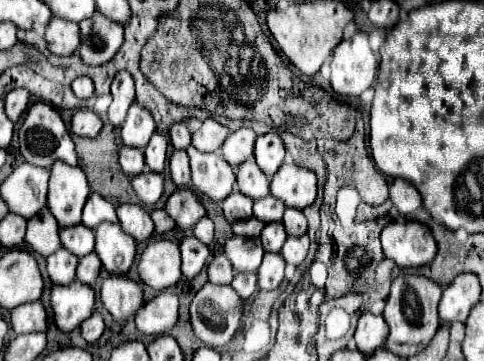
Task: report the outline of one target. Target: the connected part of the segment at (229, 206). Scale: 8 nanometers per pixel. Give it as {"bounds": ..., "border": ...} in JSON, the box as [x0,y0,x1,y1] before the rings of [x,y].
{"bounds":[221,190,253,222],"border":[[[233,190],[233,194],[229,194],[223,204],[221,204],[221,210],[223,210],[223,216],[227,218],[227,222],[237,222],[237,220],[247,220],[249,216],[253,216],[251,212],[253,208],[253,200],[243,196],[239,190]]]}

